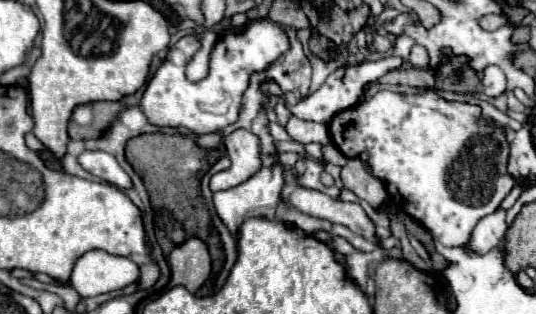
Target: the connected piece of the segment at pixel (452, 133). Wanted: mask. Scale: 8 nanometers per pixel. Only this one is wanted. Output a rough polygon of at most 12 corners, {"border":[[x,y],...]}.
{"border":[[379,91],[329,123],[393,205],[467,247],[515,179],[479,109]]}

